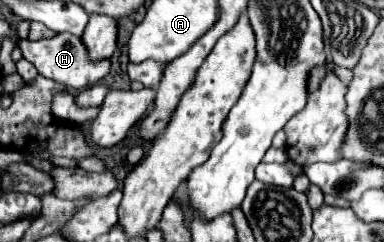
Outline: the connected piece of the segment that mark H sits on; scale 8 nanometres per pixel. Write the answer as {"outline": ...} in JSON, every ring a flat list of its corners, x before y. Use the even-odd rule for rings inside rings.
{"outline":[[57,34,49,40,21,40,19,48,23,52,23,58,29,60,41,76,51,78,63,86,67,86,67,90,81,90,87,86,95,86,107,72,111,62,109,60,97,60,97,62,89,62,89,58,85,56,85,46,81,44,79,36,69,36,69,34]]}

